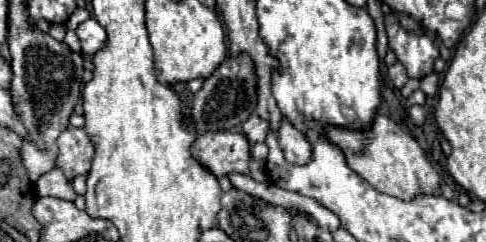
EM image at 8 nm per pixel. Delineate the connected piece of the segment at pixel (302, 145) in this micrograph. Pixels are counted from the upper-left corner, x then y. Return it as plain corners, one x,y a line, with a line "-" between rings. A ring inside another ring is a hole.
284,117
280,119
276,135
278,135
278,143
290,163
302,165
302,163
310,161
310,143
288,119
284,119

